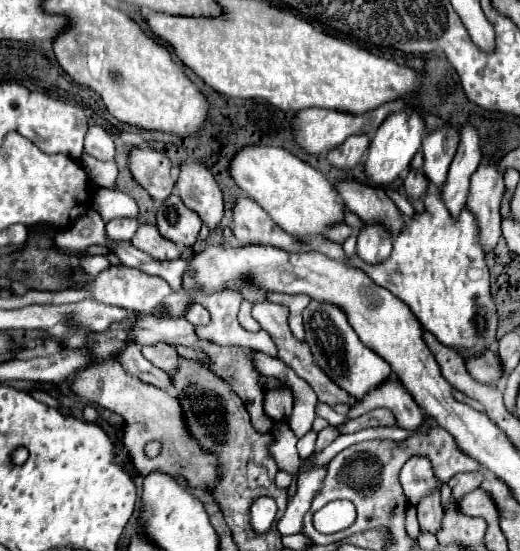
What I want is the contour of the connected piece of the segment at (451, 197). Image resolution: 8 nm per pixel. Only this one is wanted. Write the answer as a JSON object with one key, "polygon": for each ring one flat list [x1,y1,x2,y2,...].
{"polygon":[[466,122,466,124,462,124,458,152,450,164,446,184,442,186,444,204,454,216,460,214,460,210,466,206,470,178,476,172,480,160,482,160,482,152,480,152,478,130,474,128,472,122]]}

